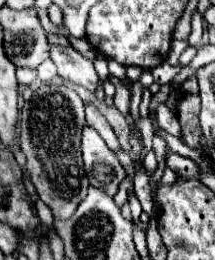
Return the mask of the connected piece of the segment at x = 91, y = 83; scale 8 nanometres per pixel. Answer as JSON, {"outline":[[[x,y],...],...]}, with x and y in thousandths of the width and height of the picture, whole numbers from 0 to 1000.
{"outline":[[[242,173],[233,188],[233,227],[270,258],[270,288],[363,319],[419,350],[447,350],[465,335],[465,296],[428,250],[419,227],[372,212],[363,196],[288,173]]]}

